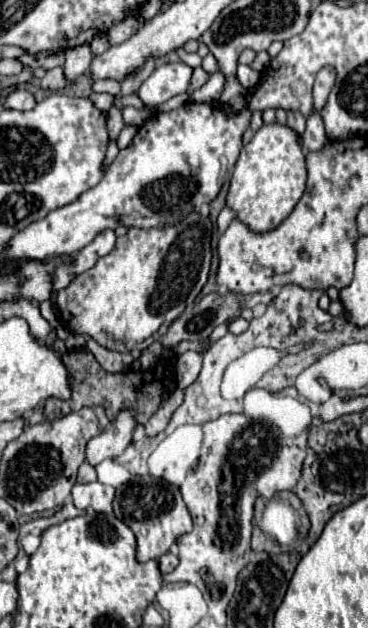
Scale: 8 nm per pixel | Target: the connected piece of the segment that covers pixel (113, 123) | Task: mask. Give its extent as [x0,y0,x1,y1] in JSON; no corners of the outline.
[107,106,125,140]

